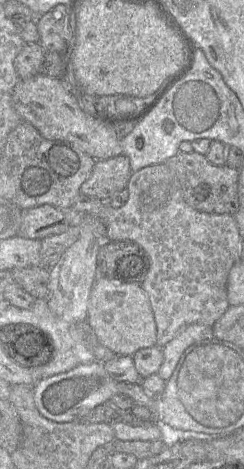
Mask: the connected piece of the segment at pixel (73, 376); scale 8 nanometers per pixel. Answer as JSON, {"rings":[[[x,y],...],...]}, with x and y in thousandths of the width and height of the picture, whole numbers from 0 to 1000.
{"rings":[[[385,770],[156,810],[139,819],[139,857],[156,876],[184,891],[234,902],[295,900],[336,881],[430,861],[467,842],[492,840],[484,821],[488,814],[443,797],[422,774]]]}

